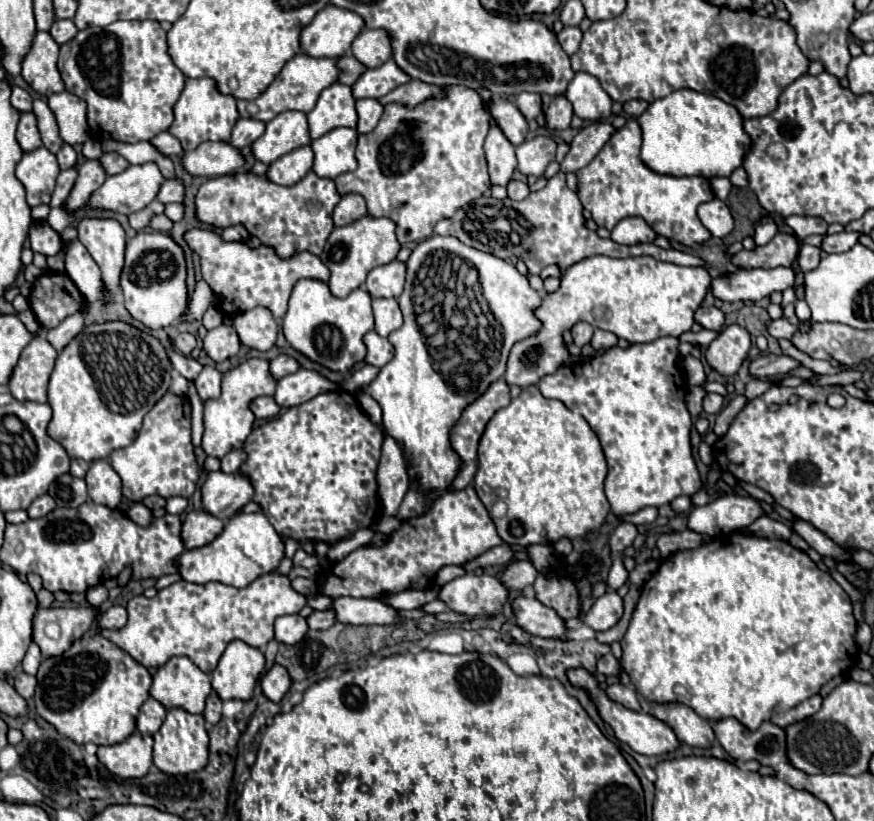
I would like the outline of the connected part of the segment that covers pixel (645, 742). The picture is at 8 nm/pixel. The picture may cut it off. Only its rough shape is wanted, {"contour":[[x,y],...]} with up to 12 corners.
{"contour":[[586,671],[574,683],[590,683],[598,713],[614,735],[636,753],[662,755],[682,743],[670,725],[650,713],[622,707],[598,689]]}

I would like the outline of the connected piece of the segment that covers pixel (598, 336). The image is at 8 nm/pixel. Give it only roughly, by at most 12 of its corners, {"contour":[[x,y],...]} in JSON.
{"contour":[[602,329],[594,331],[590,345],[606,351],[618,343],[618,337]]}

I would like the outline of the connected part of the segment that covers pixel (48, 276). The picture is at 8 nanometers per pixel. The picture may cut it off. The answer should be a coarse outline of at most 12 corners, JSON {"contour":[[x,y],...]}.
{"contour":[[44,273],[30,305],[44,331],[60,325],[86,301],[74,281]]}

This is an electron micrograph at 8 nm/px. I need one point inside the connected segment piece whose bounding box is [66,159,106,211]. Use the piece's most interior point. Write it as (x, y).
(91, 175)

